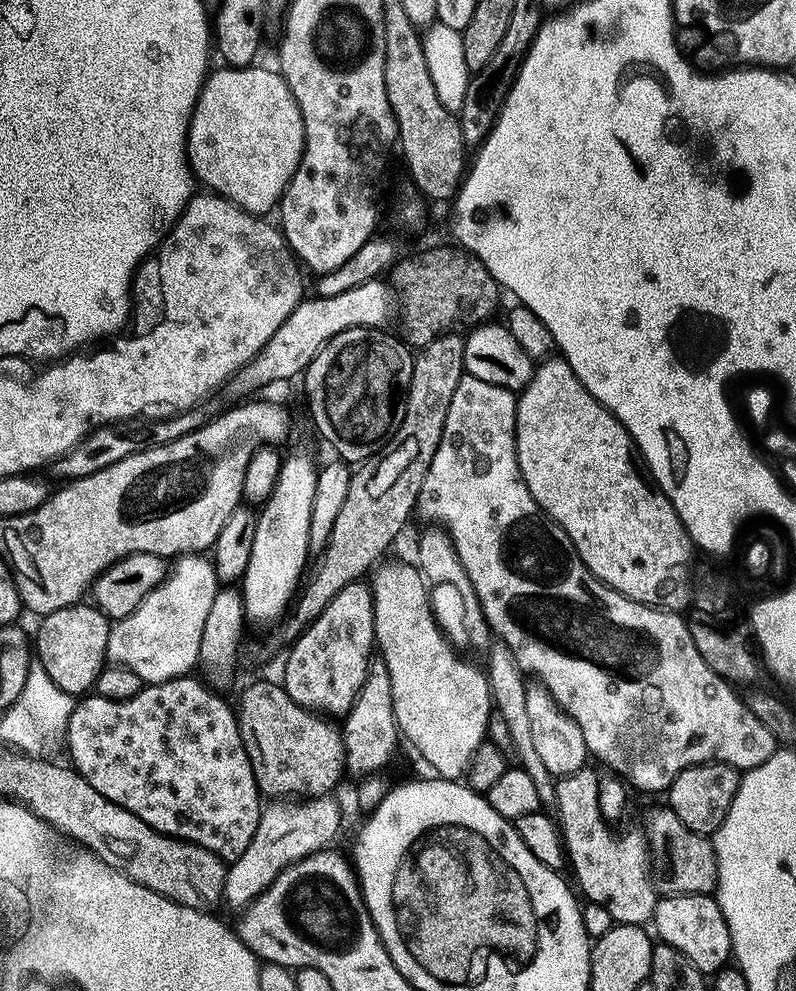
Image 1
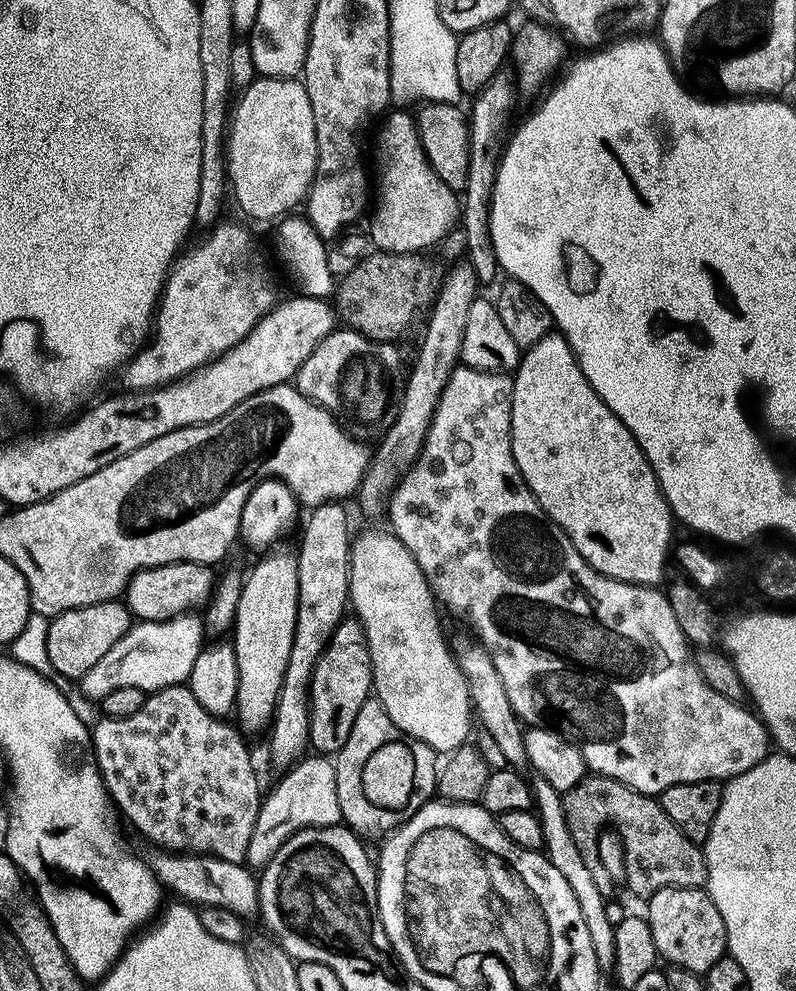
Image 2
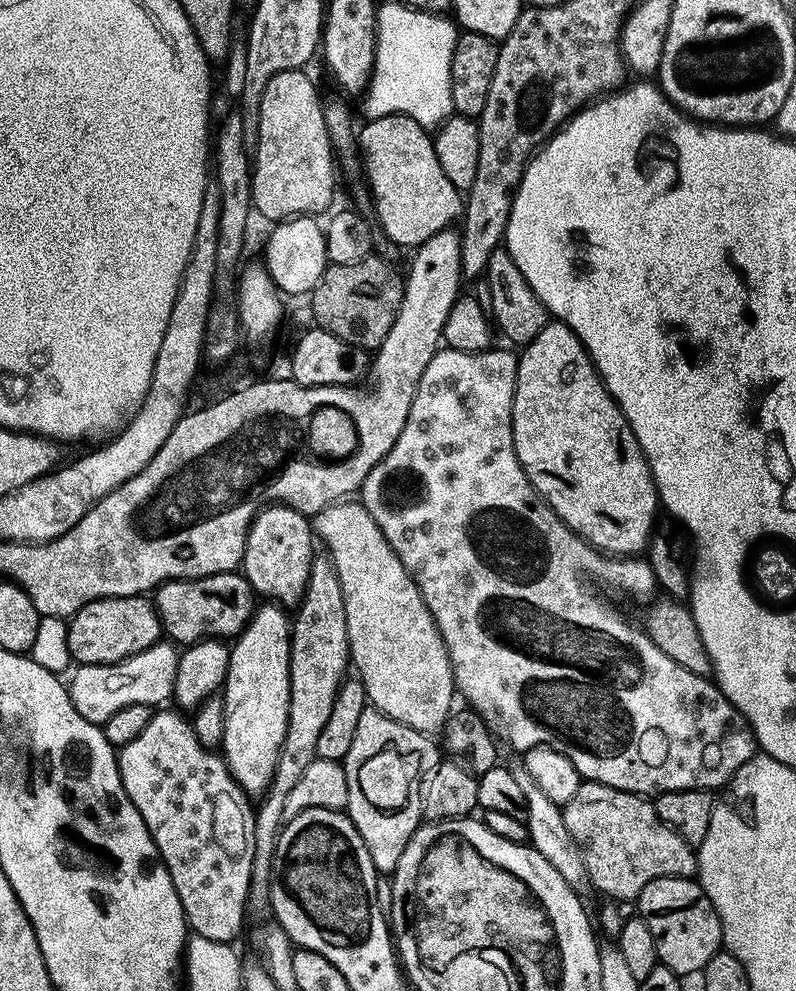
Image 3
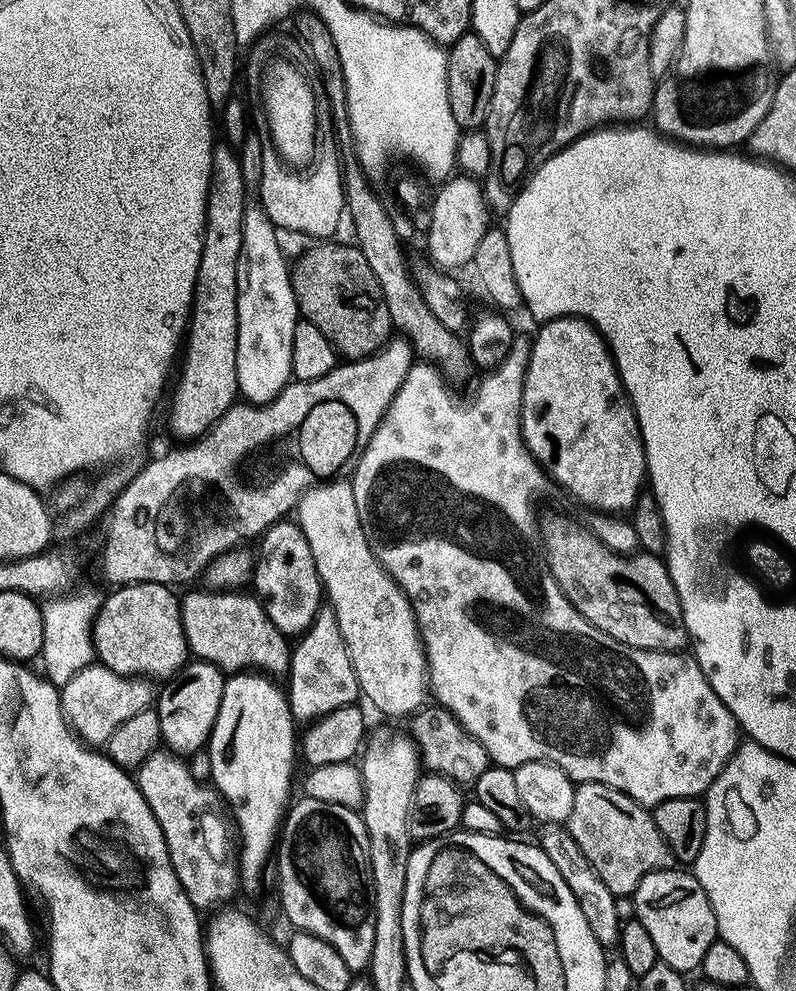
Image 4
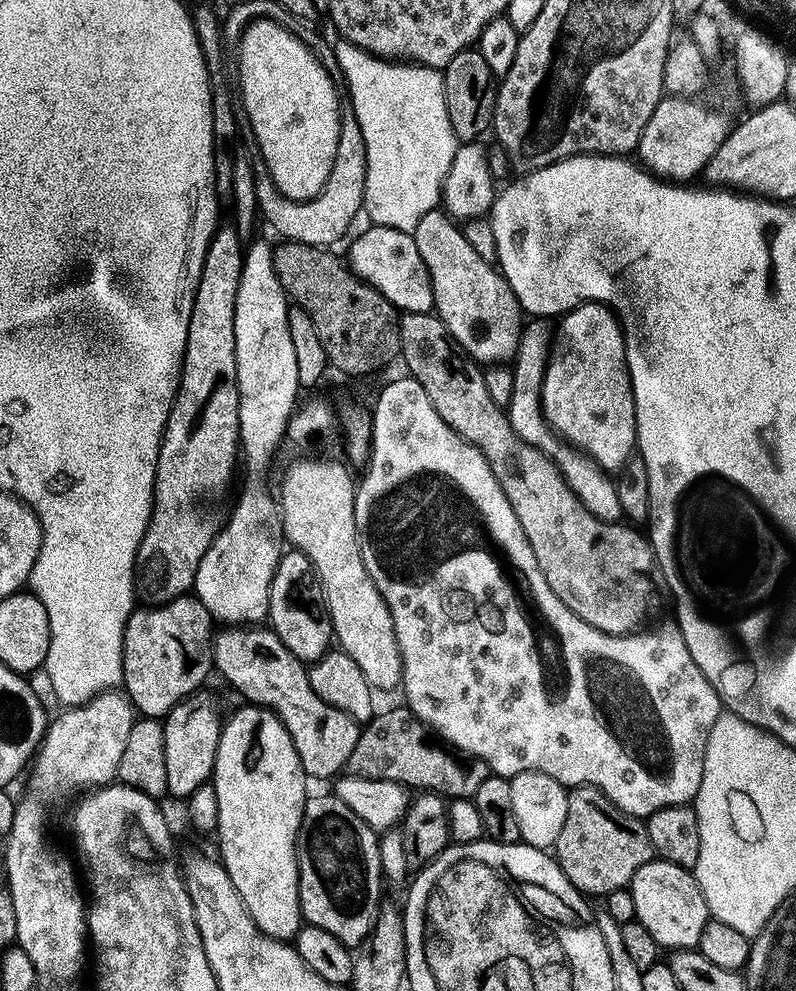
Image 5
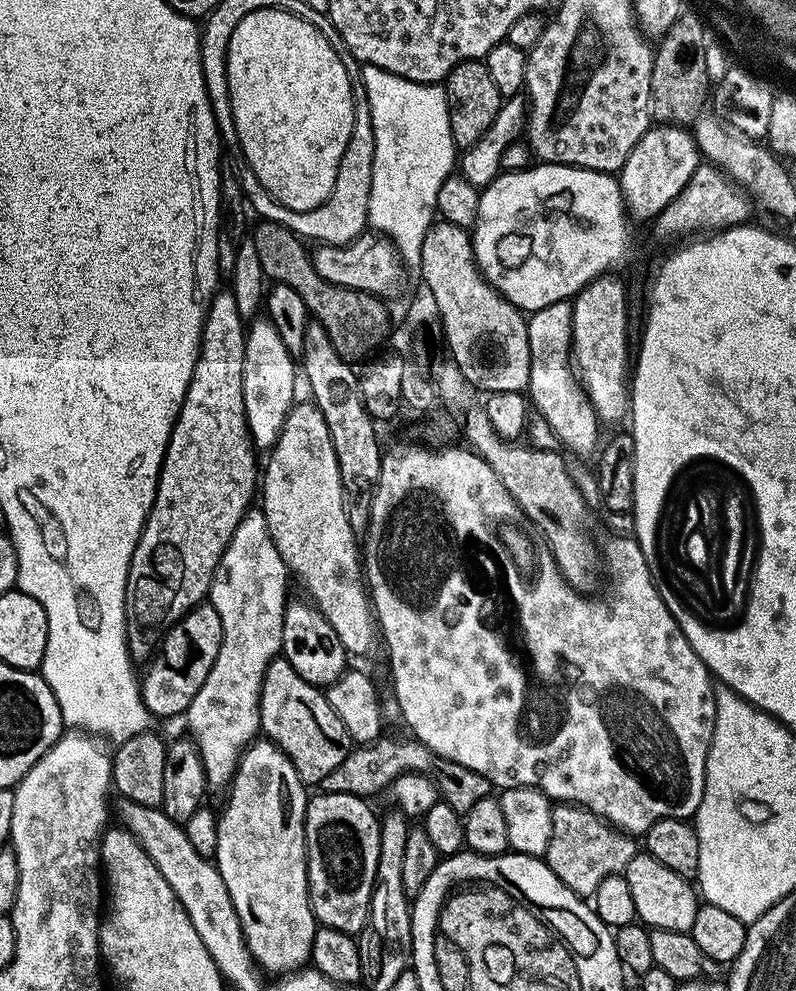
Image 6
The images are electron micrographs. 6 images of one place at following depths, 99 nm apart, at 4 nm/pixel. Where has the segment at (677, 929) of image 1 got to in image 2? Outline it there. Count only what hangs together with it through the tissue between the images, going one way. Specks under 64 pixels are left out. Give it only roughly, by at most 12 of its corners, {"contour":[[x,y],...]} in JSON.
{"contour":[[663,888],[646,919],[665,965],[703,974],[727,953],[704,888]]}

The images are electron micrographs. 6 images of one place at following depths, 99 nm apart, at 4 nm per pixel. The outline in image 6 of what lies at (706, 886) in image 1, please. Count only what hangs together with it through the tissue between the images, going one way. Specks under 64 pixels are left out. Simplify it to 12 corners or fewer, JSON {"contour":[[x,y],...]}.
{"contour":[[580,804],[552,809],[546,862],[591,898],[638,844]]}

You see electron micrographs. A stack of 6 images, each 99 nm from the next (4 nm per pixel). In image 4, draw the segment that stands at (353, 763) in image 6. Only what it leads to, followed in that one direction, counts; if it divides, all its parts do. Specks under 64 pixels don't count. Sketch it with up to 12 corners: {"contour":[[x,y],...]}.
{"contour":[[425,706],[407,721],[433,776],[474,786],[486,746],[454,714]]}

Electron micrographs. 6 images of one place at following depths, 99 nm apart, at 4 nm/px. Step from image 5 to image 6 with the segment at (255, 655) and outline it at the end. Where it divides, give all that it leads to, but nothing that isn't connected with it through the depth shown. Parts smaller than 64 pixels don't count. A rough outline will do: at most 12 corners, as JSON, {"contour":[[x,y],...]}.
{"contour":[[283,658],[260,691],[263,735],[318,786],[354,747],[327,695]]}

